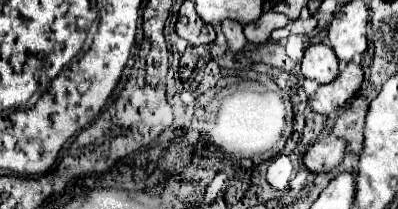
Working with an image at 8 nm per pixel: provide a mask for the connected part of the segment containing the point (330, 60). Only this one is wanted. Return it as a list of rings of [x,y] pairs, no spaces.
[[[314,44],[314,46],[308,46],[304,50],[300,70],[302,70],[304,78],[312,78],[320,84],[332,82],[340,72],[336,54],[324,44]]]

